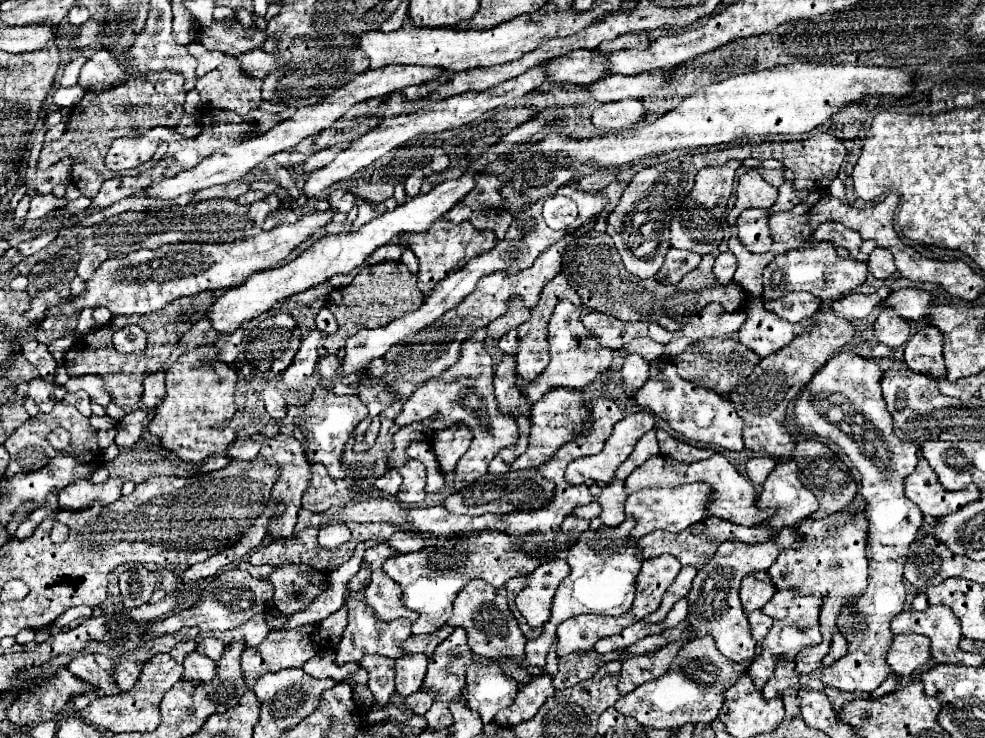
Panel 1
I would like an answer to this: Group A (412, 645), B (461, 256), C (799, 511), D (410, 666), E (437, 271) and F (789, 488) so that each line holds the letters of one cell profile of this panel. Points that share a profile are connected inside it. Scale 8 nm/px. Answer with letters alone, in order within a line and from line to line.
A
B E
C F
D

